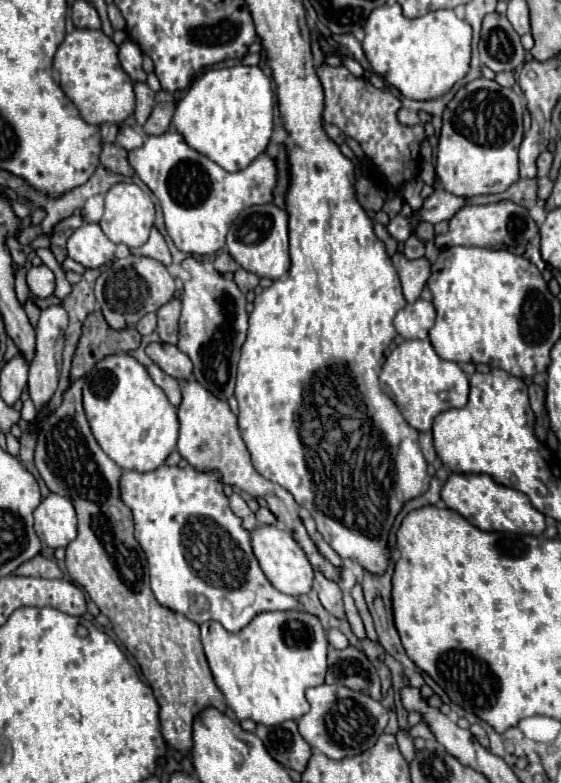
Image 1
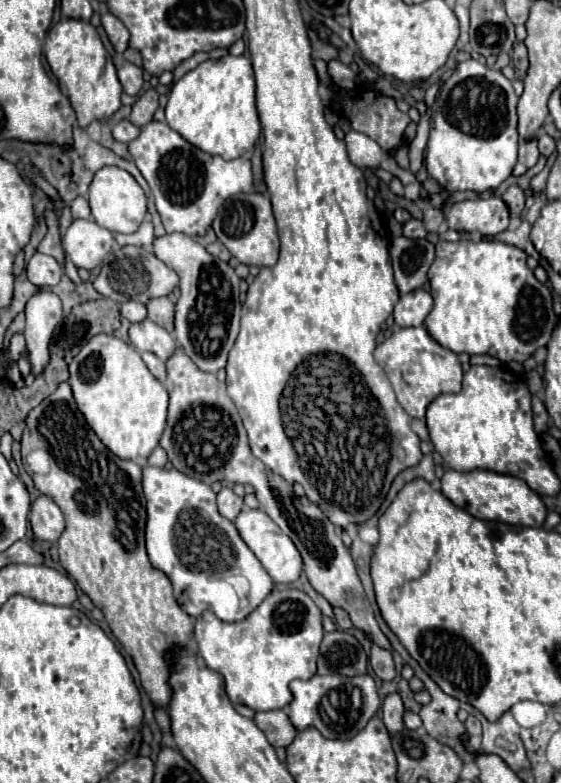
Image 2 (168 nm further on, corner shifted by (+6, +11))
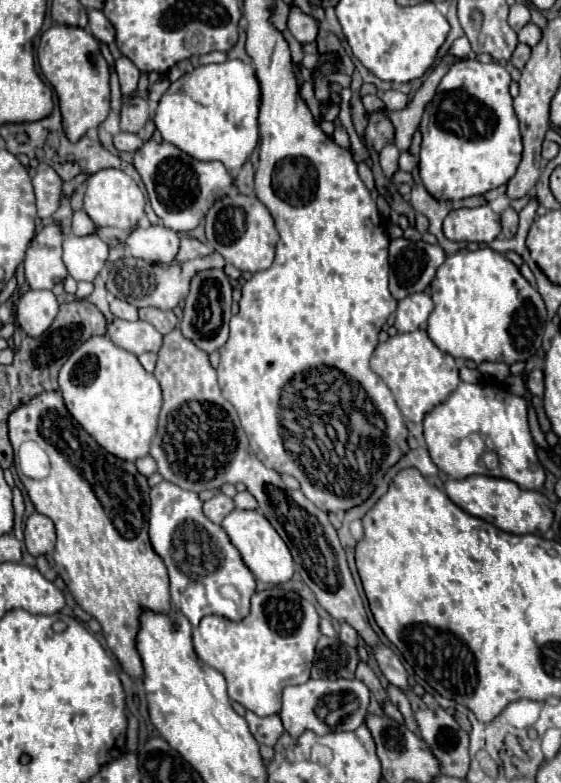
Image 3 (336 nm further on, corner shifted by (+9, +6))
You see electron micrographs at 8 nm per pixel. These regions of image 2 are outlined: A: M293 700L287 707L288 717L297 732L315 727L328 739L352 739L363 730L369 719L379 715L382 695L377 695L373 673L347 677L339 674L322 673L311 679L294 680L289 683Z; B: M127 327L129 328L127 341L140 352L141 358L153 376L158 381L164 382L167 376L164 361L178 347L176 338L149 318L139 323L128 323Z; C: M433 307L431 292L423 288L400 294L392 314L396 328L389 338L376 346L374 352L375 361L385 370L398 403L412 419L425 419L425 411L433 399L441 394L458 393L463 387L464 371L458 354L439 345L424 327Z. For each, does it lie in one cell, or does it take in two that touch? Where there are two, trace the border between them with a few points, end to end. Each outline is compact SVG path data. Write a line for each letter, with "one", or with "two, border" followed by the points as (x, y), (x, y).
A: one
B: two, border (140, 352), (148, 350), (163, 362)
C: two, border (423, 326), (409, 326), (396, 327)

